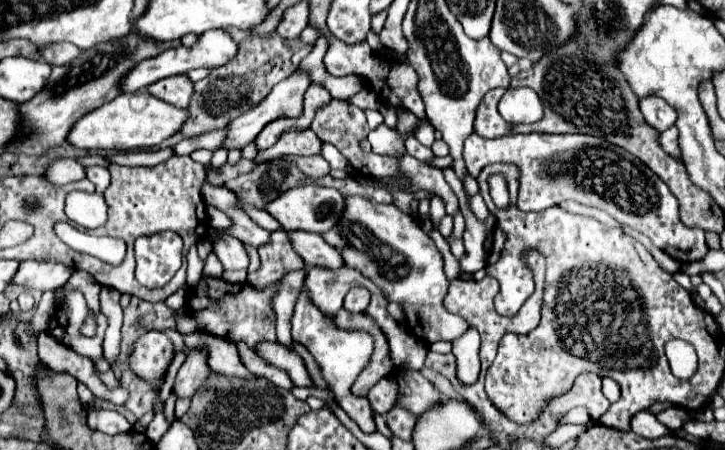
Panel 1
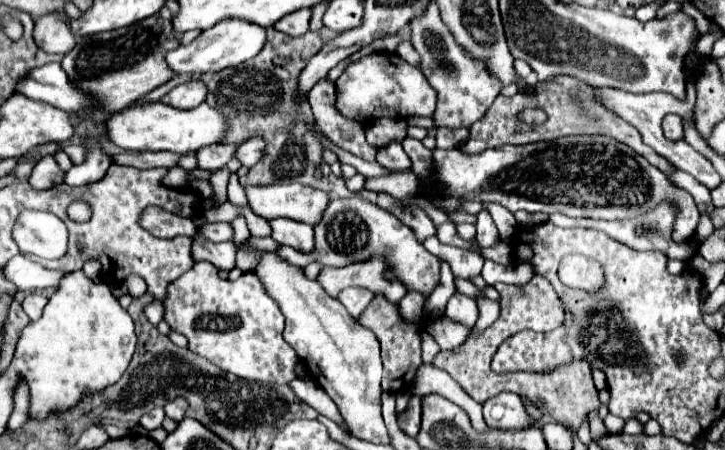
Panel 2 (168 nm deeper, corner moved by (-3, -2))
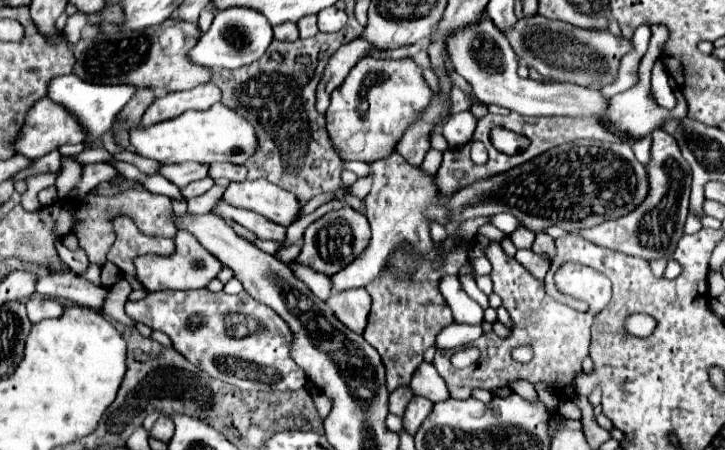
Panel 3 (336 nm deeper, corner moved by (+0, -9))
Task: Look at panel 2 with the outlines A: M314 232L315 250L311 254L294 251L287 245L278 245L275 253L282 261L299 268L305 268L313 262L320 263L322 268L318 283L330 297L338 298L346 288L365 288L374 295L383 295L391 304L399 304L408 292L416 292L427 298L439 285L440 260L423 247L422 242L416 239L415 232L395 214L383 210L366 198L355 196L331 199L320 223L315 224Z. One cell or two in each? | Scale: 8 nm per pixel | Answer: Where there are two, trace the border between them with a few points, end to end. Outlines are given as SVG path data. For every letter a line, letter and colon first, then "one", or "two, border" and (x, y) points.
A: two, border (322, 266), (340, 267), (380, 256), (392, 274), (408, 291)

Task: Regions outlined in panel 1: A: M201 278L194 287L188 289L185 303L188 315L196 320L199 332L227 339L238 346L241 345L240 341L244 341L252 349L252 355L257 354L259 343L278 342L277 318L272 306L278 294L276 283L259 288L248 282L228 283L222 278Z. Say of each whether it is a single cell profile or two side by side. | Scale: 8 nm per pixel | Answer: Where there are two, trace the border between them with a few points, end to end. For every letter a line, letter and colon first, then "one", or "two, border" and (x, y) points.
A: one

